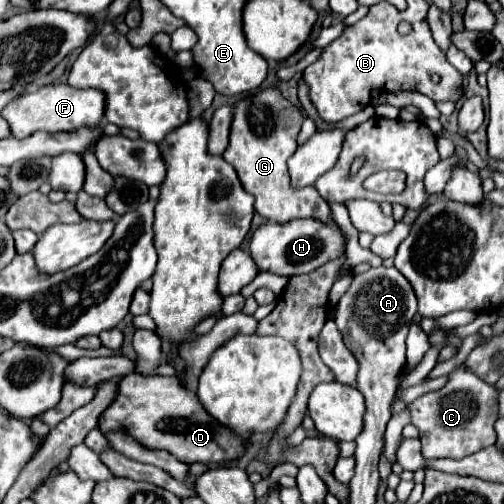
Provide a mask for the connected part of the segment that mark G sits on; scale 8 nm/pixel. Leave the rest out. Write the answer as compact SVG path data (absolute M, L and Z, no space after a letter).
M269 87L239 99L233 105L233 111L229 147L225 149L223 159L235 167L243 189L255 197L255 211L275 223L287 223L299 217L331 223L331 209L314 186L297 190L289 185L287 159L297 149L297 135L303 123L301 109L289 103L277 87Z

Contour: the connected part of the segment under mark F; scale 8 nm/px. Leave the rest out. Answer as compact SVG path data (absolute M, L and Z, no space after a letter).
M67 83L45 85L39 88L29 84L23 95L9 101L1 109L1 117L9 123L11 137L23 139L33 135L35 131L57 133L57 131L73 131L83 125L95 127L103 119L103 113L105 113L103 109L105 109L105 95L99 89L75 89Z

